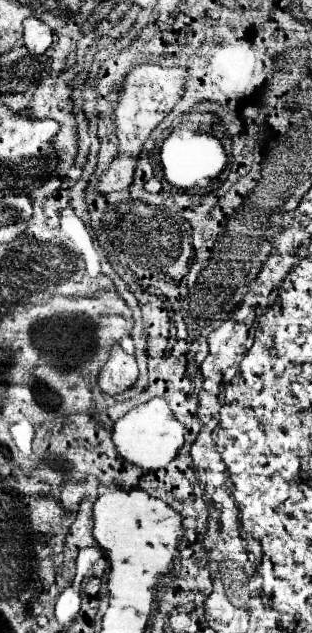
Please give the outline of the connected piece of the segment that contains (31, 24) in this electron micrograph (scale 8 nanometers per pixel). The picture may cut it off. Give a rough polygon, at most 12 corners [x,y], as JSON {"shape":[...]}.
{"shape":[[35,17],[23,21],[23,45],[43,55],[53,31]]}

